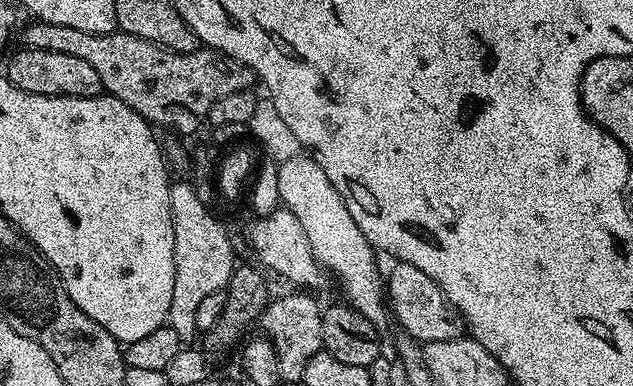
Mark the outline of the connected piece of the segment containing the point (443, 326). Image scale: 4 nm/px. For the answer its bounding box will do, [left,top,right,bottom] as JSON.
[387,262,463,343]

